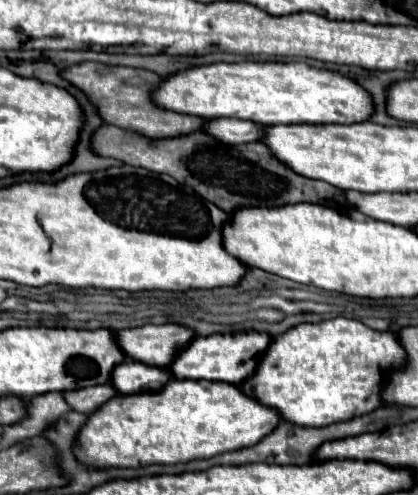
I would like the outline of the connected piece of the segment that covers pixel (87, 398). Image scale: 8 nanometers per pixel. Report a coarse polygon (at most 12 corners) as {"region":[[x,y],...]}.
{"region":[[110,384],[78,388],[62,394],[80,414],[92,414],[116,396]]}

